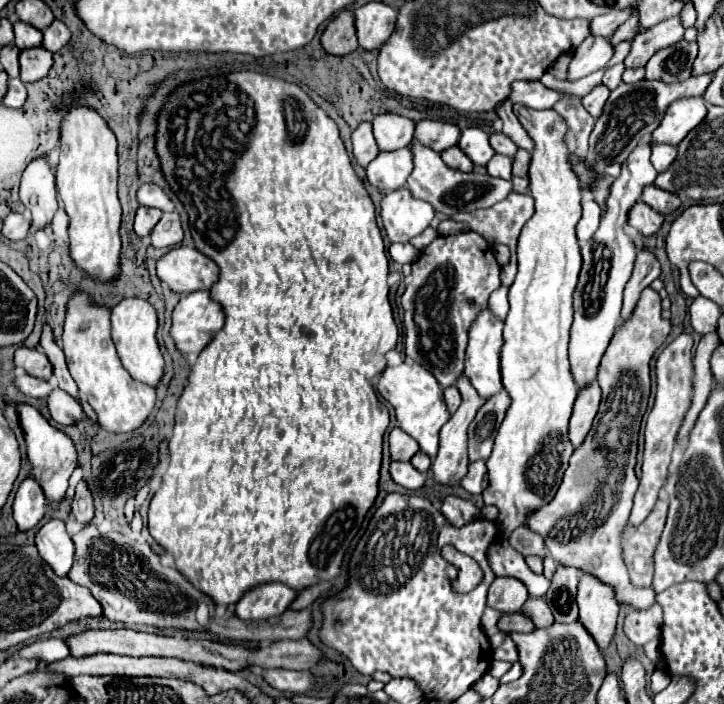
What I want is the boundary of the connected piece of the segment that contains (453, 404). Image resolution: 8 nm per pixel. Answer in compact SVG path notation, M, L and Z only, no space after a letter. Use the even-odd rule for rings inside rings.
M448 386L446 390L444 390L444 402L446 402L446 408L448 408L448 412L450 414L454 414L456 412L456 408L460 406L460 392L454 388L454 386Z

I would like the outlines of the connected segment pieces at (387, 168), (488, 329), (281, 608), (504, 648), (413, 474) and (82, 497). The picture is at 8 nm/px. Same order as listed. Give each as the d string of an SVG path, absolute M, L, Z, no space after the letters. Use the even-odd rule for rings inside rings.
M402 148L396 152L380 152L366 168L368 182L380 190L398 190L406 184L406 178L412 172L412 152Z
M484 308L474 318L470 330L468 330L468 348L466 348L466 360L464 360L464 372L470 378L472 386L480 392L480 396L490 398L496 392L502 390L500 384L500 350L502 350L502 326L504 322L492 314L490 308Z
M266 582L250 588L236 602L236 616L242 620L266 620L268 616L280 616L288 610L288 604L296 598L296 592L282 582Z
M507 636L498 648L494 648L494 660L506 660L510 664L518 661L518 651L513 640Z
M392 462L390 476L396 484L404 486L406 490L418 490L424 486L424 474L416 472L416 468L410 462Z
M80 482L76 486L76 494L72 500L72 516L80 524L88 524L94 518L94 502L92 502L92 494L86 482Z

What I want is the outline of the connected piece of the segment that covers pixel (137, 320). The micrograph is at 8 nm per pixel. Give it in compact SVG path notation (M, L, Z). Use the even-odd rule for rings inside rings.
M124 298L112 308L112 340L116 344L118 356L122 360L122 366L144 384L156 386L164 372L164 358L156 342L156 328L158 318L156 310L150 302L142 298Z

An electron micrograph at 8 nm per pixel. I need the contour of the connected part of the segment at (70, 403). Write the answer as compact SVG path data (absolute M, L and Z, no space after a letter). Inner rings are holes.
M56 388L48 396L48 410L50 410L52 420L58 424L76 424L84 418L84 410L80 402L60 388Z

